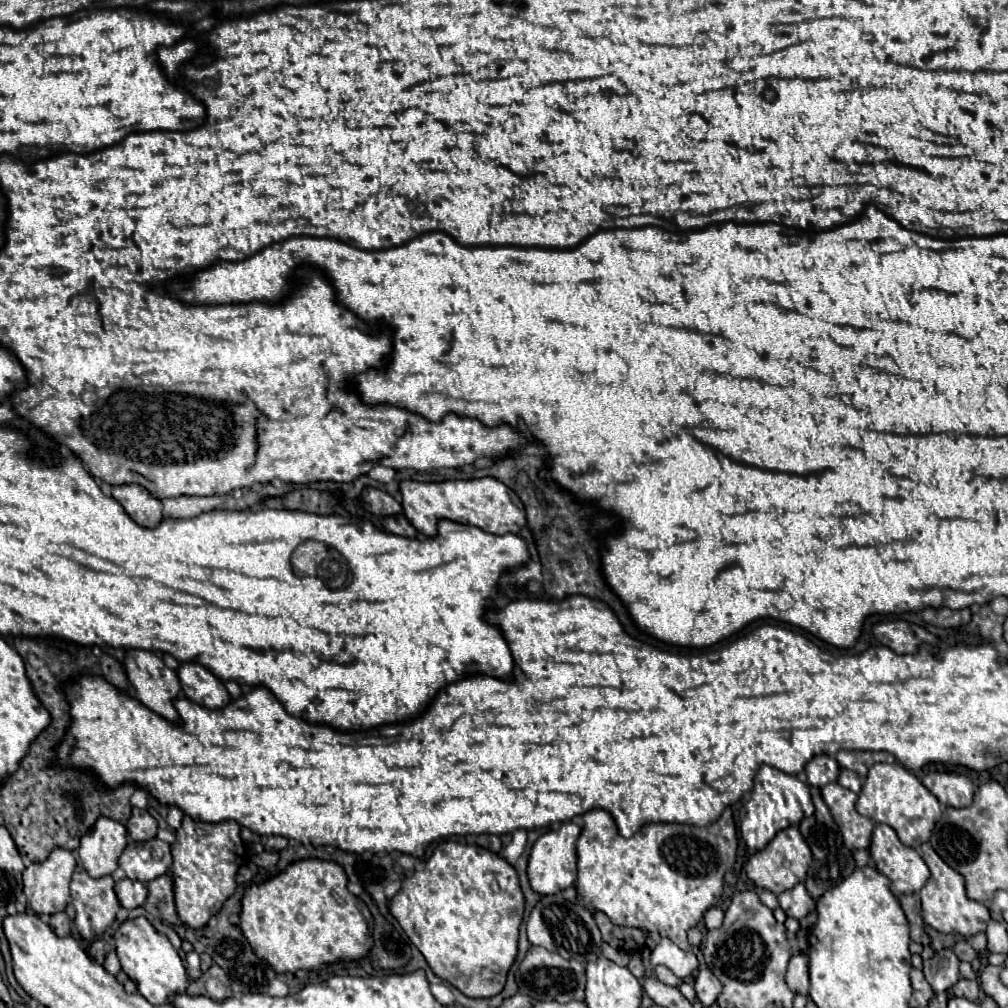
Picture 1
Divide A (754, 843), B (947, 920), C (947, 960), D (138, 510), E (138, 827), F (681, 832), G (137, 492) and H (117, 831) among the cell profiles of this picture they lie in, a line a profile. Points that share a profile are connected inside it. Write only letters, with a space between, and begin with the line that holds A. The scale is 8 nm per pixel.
A
B
C
D G
E
F
H

